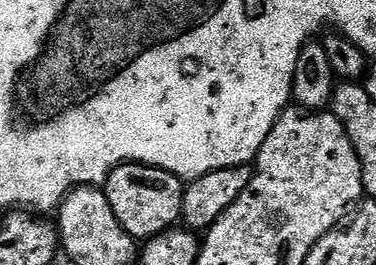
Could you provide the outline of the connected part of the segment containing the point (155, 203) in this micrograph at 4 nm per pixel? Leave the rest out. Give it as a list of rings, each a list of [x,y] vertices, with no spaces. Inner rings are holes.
[[[119,165],[108,174],[105,192],[109,199],[109,207],[113,207],[113,215],[117,215],[117,223],[121,223],[123,230],[132,239],[158,237],[160,233],[178,226],[183,216],[184,178],[158,169],[156,165]]]

